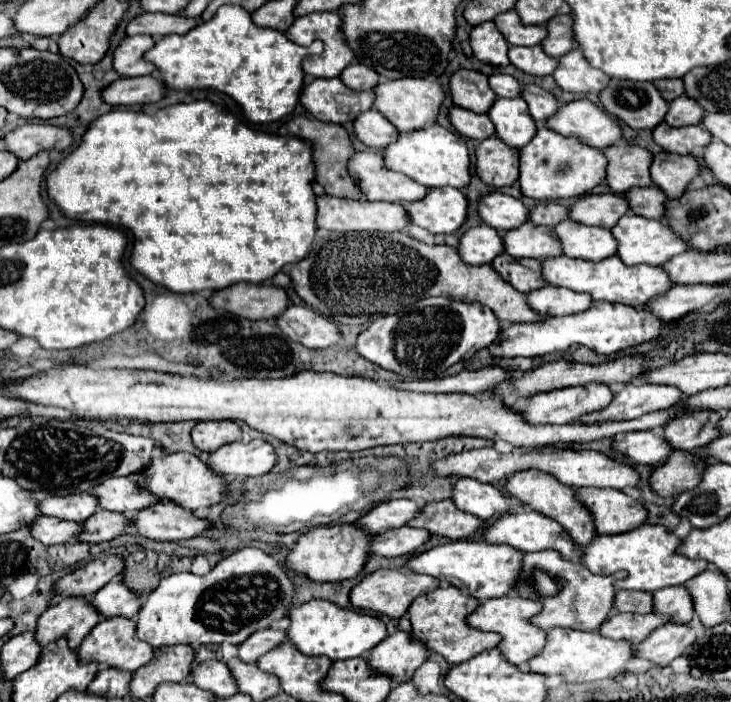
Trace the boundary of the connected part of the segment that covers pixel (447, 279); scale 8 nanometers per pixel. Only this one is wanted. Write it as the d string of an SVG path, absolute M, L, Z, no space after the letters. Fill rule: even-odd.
M331 232L327 238L315 240L311 254L299 264L283 268L293 280L295 292L317 312L331 318L335 324L369 324L379 316L395 314L399 308L413 304L427 296L445 296L449 300L471 300L487 304L503 324L511 322L537 322L549 316L541 316L527 304L527 296L507 284L491 264L471 266L465 264L459 252L451 246L427 246L405 232Z

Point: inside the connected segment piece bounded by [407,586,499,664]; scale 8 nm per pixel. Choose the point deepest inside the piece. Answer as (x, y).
(437, 617)

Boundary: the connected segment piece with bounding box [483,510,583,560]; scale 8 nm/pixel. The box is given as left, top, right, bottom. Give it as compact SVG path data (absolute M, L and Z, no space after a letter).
M521 510L513 514L503 514L499 520L489 524L483 530L483 540L489 544L509 544L519 552L539 552L539 550L557 550L563 558L573 560L573 556L581 556L583 548L575 548L571 540L567 540L567 532L555 524L555 520L547 520L547 516L539 516L531 510Z

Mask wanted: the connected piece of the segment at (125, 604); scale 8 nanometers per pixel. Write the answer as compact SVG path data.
M113 580L107 586L103 586L95 596L89 598L89 604L103 618L113 618L113 616L133 618L135 612L139 610L139 598L131 596L131 592L123 588L121 580Z

